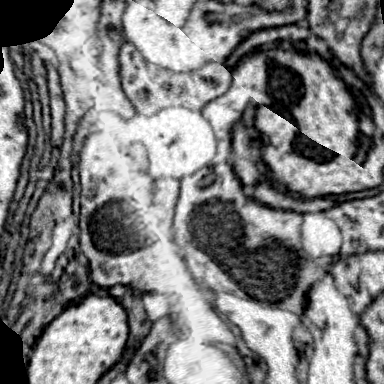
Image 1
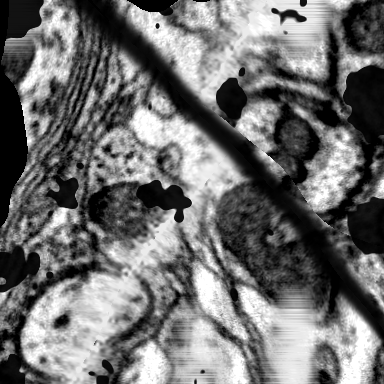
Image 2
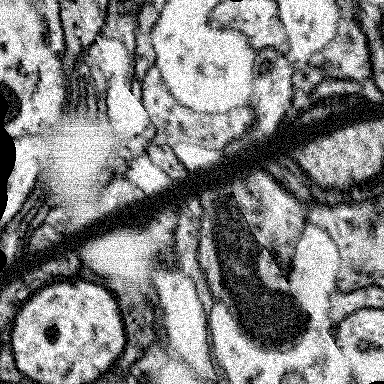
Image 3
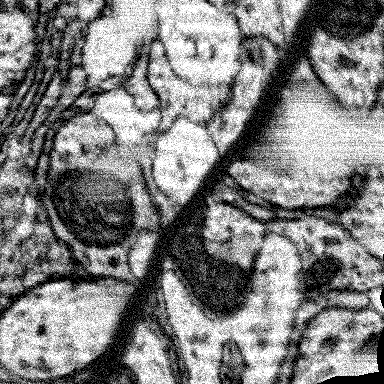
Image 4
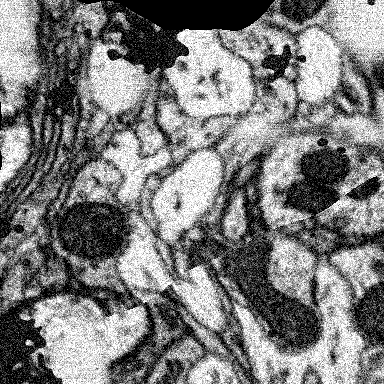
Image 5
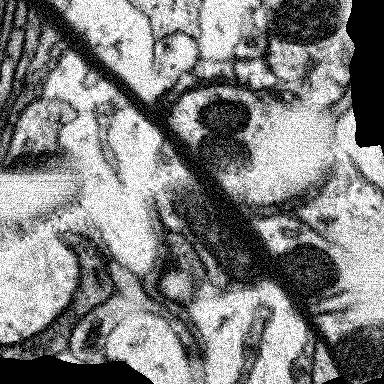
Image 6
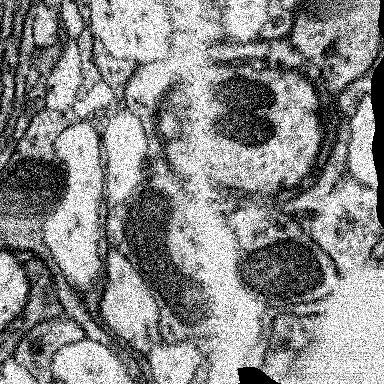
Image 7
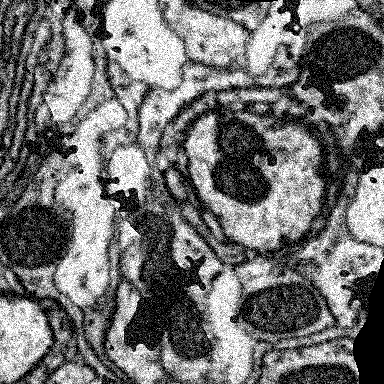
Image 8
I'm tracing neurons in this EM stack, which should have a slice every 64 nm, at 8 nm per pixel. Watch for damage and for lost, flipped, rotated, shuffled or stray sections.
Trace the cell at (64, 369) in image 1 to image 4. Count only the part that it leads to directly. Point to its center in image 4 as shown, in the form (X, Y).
(55, 329)

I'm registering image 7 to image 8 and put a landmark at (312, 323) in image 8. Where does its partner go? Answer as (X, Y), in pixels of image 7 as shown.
(317, 288)

